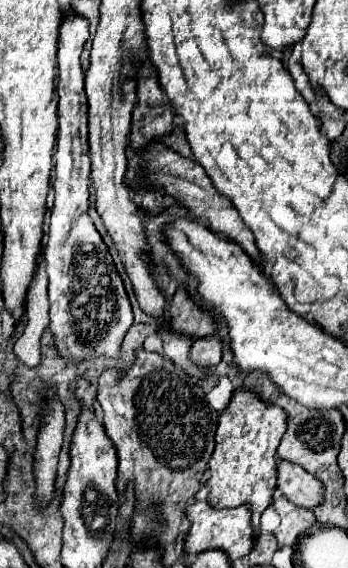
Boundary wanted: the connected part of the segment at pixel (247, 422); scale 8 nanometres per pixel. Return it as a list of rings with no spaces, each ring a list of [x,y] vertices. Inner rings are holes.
[[[237,387],[231,395],[227,409],[221,411],[217,433],[215,433],[215,451],[209,461],[211,477],[207,485],[211,487],[209,501],[215,507],[237,507],[247,503],[253,513],[253,529],[259,533],[259,517],[273,499],[275,481],[277,481],[277,457],[275,451],[287,429],[287,413],[281,407],[263,401],[253,391]]]

